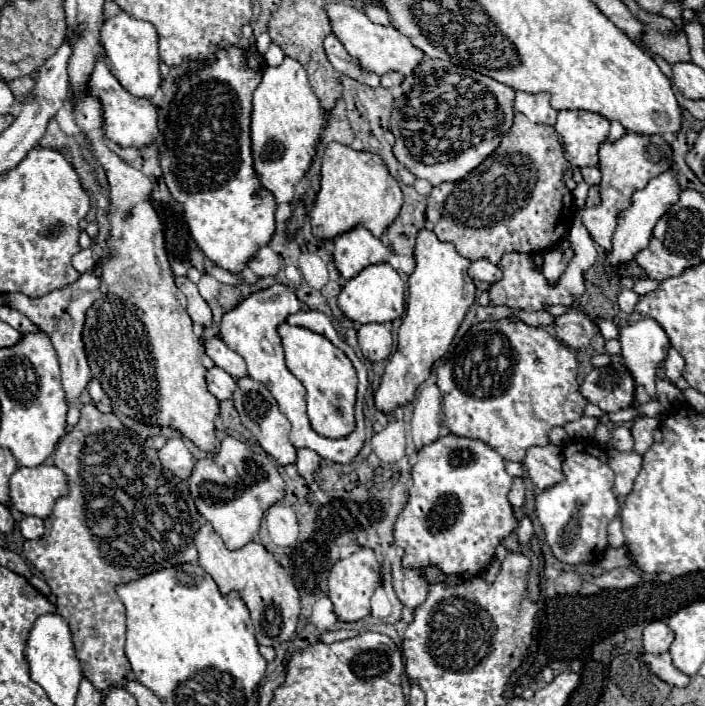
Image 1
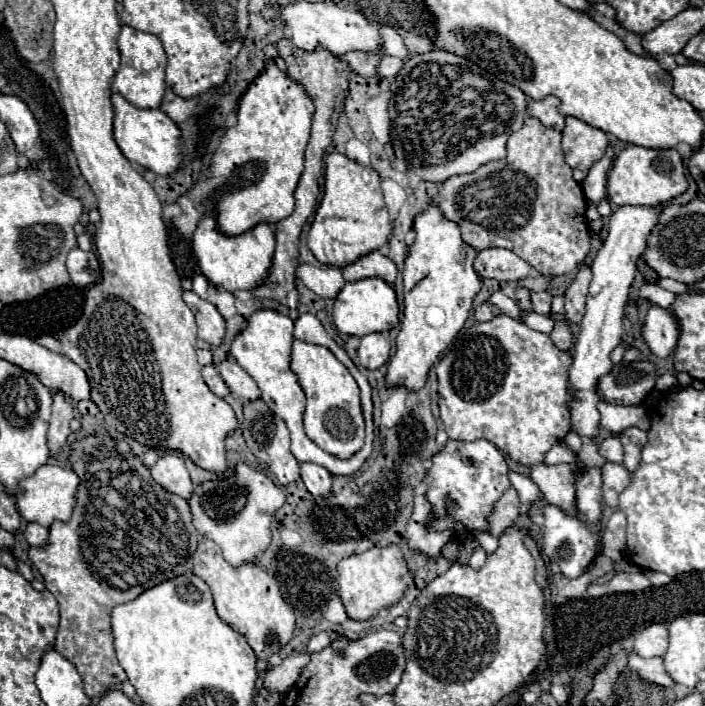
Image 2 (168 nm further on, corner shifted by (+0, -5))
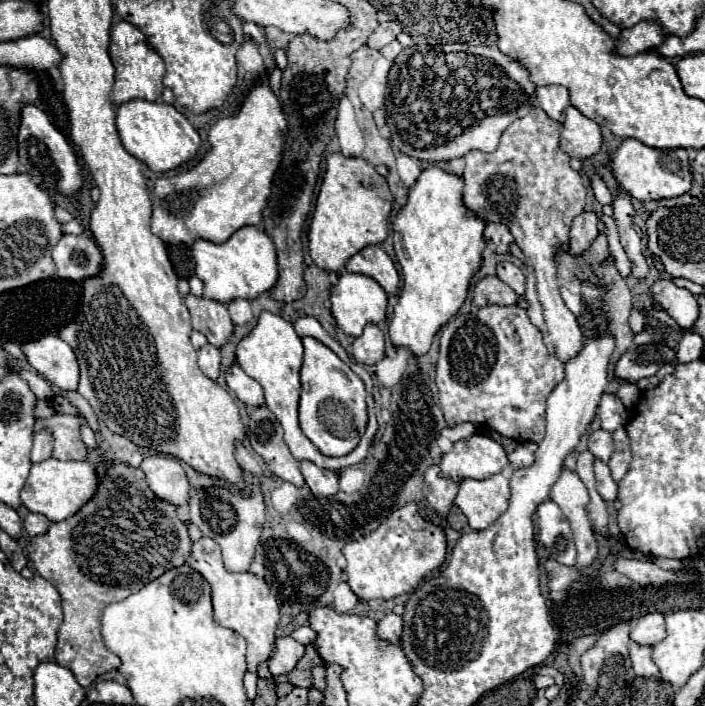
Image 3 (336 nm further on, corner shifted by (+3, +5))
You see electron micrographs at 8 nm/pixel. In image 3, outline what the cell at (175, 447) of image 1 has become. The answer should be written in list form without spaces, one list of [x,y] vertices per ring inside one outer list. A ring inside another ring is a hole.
[[[152,454],[144,458],[140,468],[144,470],[148,486],[152,488],[152,492],[156,492],[156,496],[176,506],[188,502],[190,484],[178,458],[168,454]]]

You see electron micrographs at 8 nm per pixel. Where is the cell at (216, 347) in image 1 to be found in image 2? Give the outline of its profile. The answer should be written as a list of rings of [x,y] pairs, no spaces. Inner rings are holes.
[[[235,360],[221,362],[219,364],[219,374],[225,380],[225,384],[229,386],[229,390],[231,390],[233,396],[239,396],[245,402],[257,400],[261,396],[255,380]]]

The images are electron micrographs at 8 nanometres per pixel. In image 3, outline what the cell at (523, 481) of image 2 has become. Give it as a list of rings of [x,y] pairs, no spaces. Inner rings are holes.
[[[522,442],[514,452],[508,454],[510,460],[510,468],[512,470],[520,470],[520,468],[528,468],[534,464],[534,454],[536,454],[536,444],[532,442]]]

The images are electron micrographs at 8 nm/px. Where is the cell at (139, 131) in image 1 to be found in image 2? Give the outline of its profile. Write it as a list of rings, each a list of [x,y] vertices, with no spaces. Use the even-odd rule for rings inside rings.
[[[113,94],[113,110],[115,110],[115,122],[113,122],[113,134],[115,142],[119,142],[119,148],[123,154],[127,154],[129,162],[135,162],[147,170],[153,170],[161,176],[171,176],[179,170],[183,162],[181,154],[181,130],[177,124],[159,108],[155,110],[141,110],[129,104],[121,94]]]

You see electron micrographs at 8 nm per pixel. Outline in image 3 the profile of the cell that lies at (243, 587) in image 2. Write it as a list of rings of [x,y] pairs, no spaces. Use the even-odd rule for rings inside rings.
[[[206,536],[192,542],[192,552],[190,552],[188,562],[212,586],[214,620],[220,626],[238,632],[248,642],[248,654],[246,654],[248,670],[256,672],[256,666],[270,658],[272,646],[276,640],[276,628],[280,624],[280,606],[276,598],[270,594],[268,582],[250,572],[228,572],[222,564],[220,546],[212,538],[206,538]]]

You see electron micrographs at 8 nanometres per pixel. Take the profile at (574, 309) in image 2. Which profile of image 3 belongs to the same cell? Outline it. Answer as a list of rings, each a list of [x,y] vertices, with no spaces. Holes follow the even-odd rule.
[[[582,212],[576,216],[570,228],[570,254],[580,256],[590,250],[598,236],[598,216],[594,212]]]

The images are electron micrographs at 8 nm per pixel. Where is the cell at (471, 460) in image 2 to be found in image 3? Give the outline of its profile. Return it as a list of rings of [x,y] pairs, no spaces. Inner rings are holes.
[[[474,434],[458,440],[452,450],[442,456],[440,476],[460,484],[464,478],[486,480],[502,472],[506,466],[508,458],[504,448],[484,434]]]

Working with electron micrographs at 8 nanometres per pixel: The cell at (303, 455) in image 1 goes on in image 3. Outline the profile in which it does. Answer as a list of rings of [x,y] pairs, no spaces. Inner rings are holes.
[[[310,460],[300,462],[302,476],[314,496],[334,496],[338,492],[338,474],[312,464]]]

